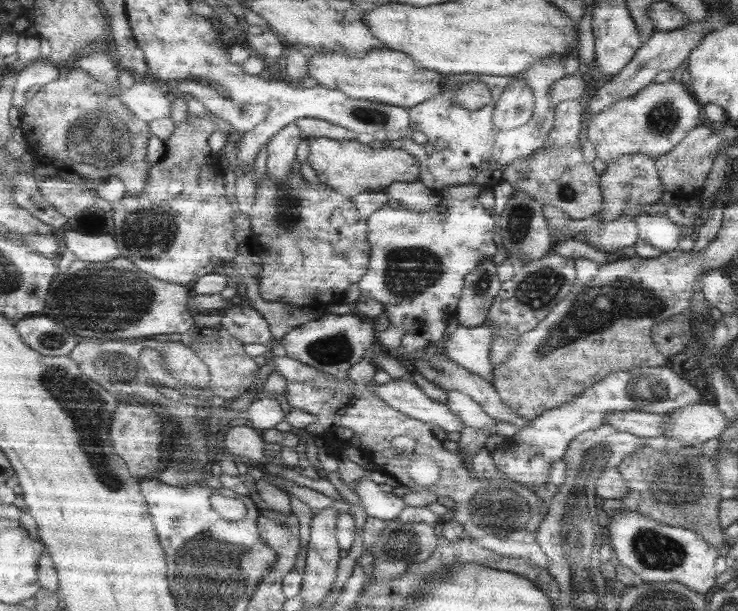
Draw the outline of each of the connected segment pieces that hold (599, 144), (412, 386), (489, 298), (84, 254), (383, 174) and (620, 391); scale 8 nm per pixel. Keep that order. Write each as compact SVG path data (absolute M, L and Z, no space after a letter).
M675 81L668 84L652 82L634 96L592 116L586 128L586 138L594 144L597 158L607 165L628 154L645 154L657 159L668 154L690 130L700 125L703 108L686 85Z
M408 378L380 385L376 391L390 407L408 417L415 417L425 424L436 424L446 432L460 432L463 428L460 417L452 413L447 405L432 401L418 384Z
M492 257L485 258L485 260L467 276L466 286L463 287L462 298L460 299L455 316L459 326L474 328L484 324L488 311L502 284L497 278L497 267L492 262Z
M67 230L66 238L69 252L76 253L78 258L88 262L110 262L122 257L118 239L110 234L94 236L94 234L82 234L76 230Z
M330 138L310 139L311 155L309 162L317 171L318 181L344 193L349 197L357 197L360 193L368 191L383 191L395 183L412 183L420 179L420 161L406 150L392 148L385 144L383 148L372 148L356 140L332 140Z
M670 365L619 371L588 387L574 401L532 418L526 427L516 430L512 438L508 437L507 447L501 447L490 456L500 473L532 489L548 506L550 496L544 496L543 491L546 490L544 483L547 482L551 462L564 457L569 444L578 434L603 426L606 415L622 411L664 415L701 403L702 395L698 389L673 372Z

